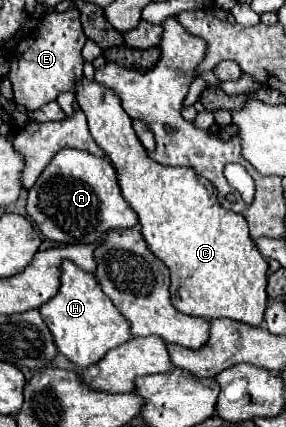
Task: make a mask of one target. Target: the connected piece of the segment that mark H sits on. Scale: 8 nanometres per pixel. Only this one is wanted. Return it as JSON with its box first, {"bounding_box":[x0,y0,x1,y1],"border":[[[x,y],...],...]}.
{"bounding_box":[40,260,132,370],"border":[[[66,260],[60,276],[60,290],[56,298],[40,306],[44,324],[50,328],[58,350],[80,370],[100,362],[104,354],[132,338],[130,322],[118,312],[110,298],[100,290],[94,274],[84,272],[74,262]]]}

